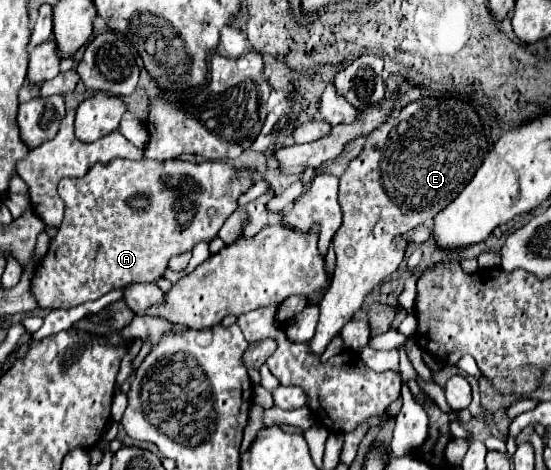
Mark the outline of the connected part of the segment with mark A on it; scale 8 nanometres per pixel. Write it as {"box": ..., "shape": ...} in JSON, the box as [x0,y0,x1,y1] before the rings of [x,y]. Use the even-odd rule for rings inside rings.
{"box":[31,160,255,310],"shape":[[[111,160],[107,164],[93,164],[93,168],[87,170],[87,174],[81,176],[81,178],[63,178],[59,182],[59,196],[65,202],[65,218],[63,218],[63,224],[59,226],[59,234],[51,240],[49,252],[43,258],[41,266],[37,268],[37,272],[33,276],[33,284],[31,284],[31,290],[33,290],[39,306],[41,308],[51,308],[51,310],[53,308],[73,308],[73,306],[79,306],[79,304],[89,302],[89,300],[99,300],[107,292],[123,288],[131,282],[155,282],[157,278],[163,276],[163,270],[167,268],[167,262],[169,262],[171,256],[189,252],[197,242],[203,242],[203,240],[211,242],[217,236],[217,232],[223,226],[223,222],[227,220],[227,216],[237,208],[239,194],[255,184],[253,176],[255,176],[253,172],[249,172],[249,170],[247,172],[243,172],[243,170],[237,172],[235,166],[225,164],[225,162],[193,164],[193,162],[185,162],[185,160],[165,160],[165,162],[159,162],[159,160],[139,160],[139,162]]]}

